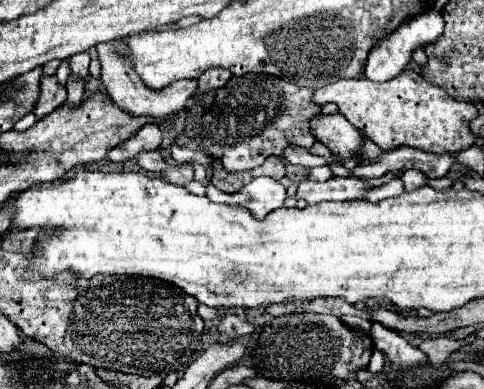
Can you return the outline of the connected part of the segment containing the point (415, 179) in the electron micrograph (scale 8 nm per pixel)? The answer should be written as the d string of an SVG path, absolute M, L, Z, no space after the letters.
M407 170L407 172L403 172L403 184L405 184L405 190L411 192L411 190L417 190L417 188L425 186L427 176L419 170Z

